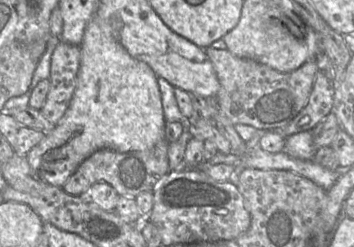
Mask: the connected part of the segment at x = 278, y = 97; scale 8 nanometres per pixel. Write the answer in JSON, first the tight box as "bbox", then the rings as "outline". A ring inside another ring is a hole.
{"bbox":[205,47,318,131],"outline":[[[208,47],[205,52],[220,83],[214,98],[220,114],[232,126],[246,124],[261,131],[280,129],[292,121],[306,105],[318,70],[315,59],[293,71],[279,72],[253,59],[237,57],[227,49]]]}

